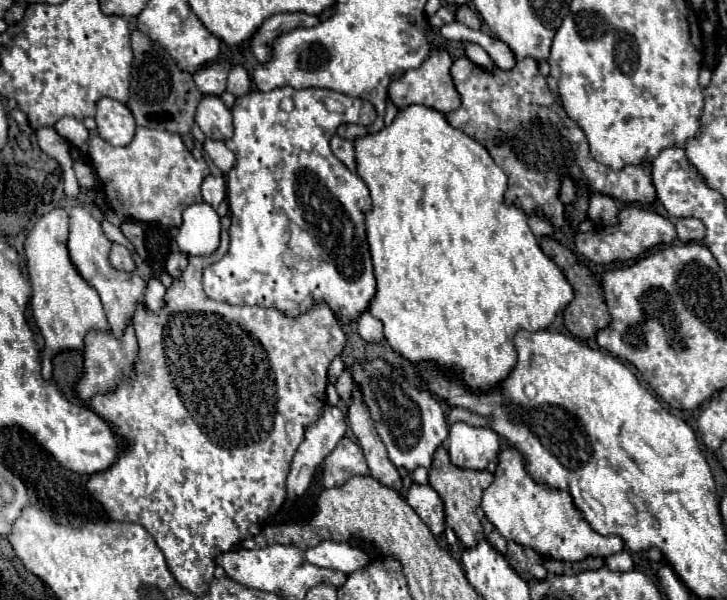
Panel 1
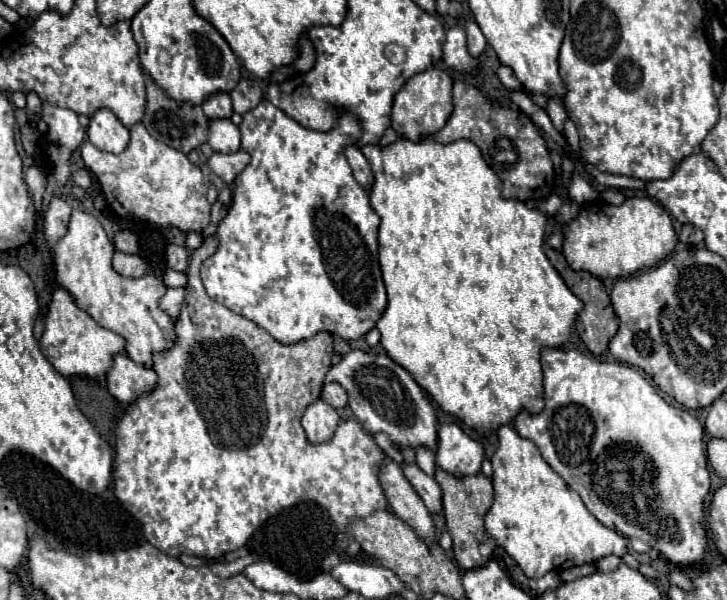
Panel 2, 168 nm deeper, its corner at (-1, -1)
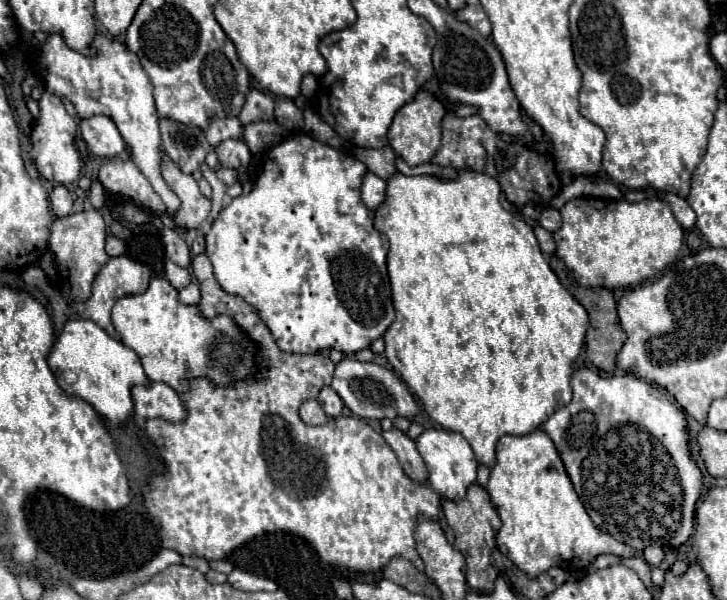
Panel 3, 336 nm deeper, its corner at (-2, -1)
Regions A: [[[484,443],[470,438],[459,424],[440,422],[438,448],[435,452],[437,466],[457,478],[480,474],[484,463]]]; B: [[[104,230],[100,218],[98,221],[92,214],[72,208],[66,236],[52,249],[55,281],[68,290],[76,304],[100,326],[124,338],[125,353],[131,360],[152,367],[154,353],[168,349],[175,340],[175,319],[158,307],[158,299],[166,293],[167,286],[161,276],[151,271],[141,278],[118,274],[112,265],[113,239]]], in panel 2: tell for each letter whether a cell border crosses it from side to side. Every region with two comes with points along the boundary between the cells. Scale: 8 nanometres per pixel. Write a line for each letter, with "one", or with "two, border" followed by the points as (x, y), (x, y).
A: one
B: one

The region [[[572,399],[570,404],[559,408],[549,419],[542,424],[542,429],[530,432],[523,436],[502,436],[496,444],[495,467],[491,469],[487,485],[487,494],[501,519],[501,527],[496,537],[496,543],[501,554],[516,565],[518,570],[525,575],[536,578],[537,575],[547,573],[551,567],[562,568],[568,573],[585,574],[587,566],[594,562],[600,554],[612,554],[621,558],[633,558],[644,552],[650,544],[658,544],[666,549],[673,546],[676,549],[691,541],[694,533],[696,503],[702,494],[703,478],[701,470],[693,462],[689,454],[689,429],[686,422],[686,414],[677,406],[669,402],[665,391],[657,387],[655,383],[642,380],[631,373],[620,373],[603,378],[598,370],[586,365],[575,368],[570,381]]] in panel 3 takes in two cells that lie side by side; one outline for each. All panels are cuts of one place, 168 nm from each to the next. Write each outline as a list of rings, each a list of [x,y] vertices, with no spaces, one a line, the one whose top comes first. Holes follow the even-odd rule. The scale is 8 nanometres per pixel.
[[[586,365],[575,368],[570,381],[570,404],[559,408],[542,424],[542,429],[557,447],[575,492],[593,524],[627,544],[642,555],[650,544],[676,549],[691,541],[694,533],[696,503],[702,494],[701,470],[689,454],[689,429],[686,414],[669,402],[665,391],[655,383],[631,373],[603,378],[598,370]]]
[[[543,429],[523,436],[502,436],[496,444],[495,467],[484,488],[502,523],[496,537],[498,549],[531,578],[547,573],[553,566],[583,575],[600,554],[621,558],[639,554],[596,528],[575,492],[555,443]]]

